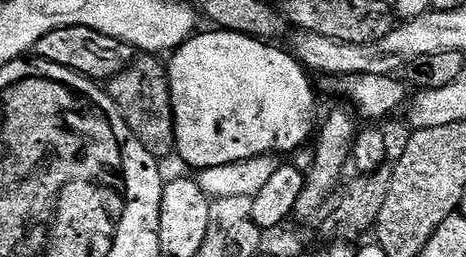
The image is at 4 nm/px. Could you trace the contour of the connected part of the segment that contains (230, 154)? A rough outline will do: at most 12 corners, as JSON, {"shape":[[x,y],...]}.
{"shape":[[198,31],[168,57],[193,170],[293,152],[313,88],[284,47]]}

